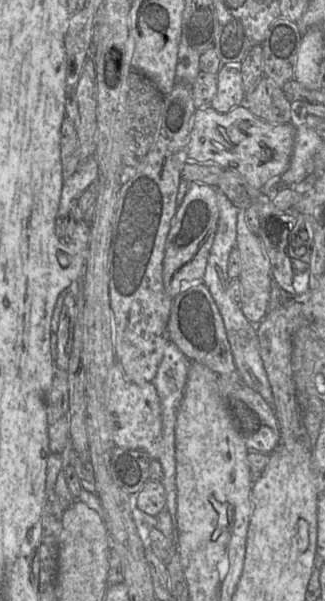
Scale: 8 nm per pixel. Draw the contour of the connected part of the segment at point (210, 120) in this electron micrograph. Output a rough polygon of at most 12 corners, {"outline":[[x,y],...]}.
{"outline":[[245,105],[194,112],[189,161],[271,198],[295,130]]}

